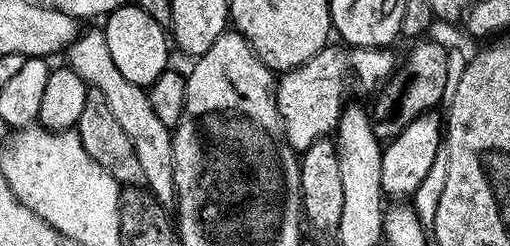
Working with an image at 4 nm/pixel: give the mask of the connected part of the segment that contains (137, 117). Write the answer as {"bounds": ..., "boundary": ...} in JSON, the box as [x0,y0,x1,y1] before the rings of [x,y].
{"bounds":[66,32,176,204],"boundary":[[[102,32],[96,34],[81,33],[66,51],[67,65],[78,76],[106,96],[106,104],[110,112],[114,112],[114,120],[122,124],[122,132],[130,136],[130,144],[134,144],[134,152],[142,164],[144,181],[147,189],[162,203],[168,204],[176,197],[174,188],[174,164],[172,163],[172,136],[166,124],[158,120],[148,99],[148,90],[134,84],[118,72],[118,64],[114,64],[114,56],[110,56],[110,48],[106,44],[106,36]]]}

